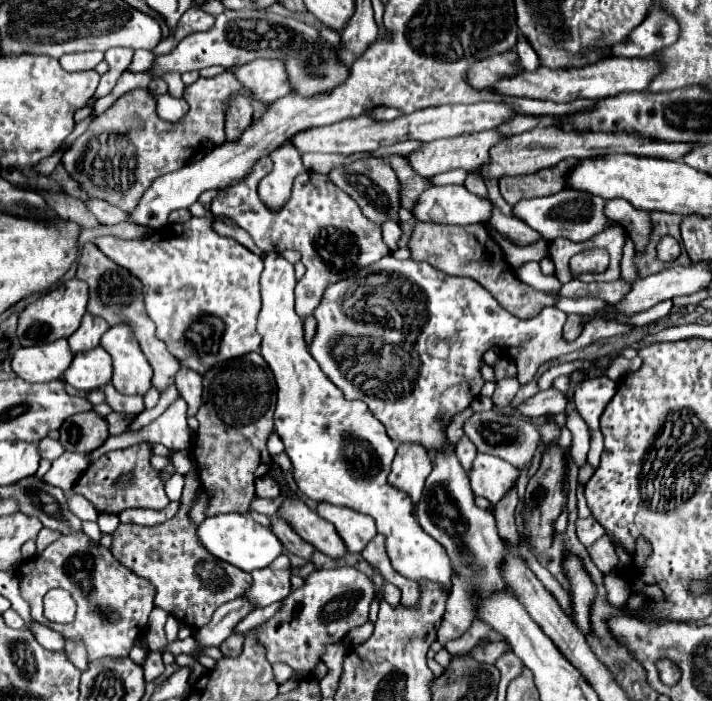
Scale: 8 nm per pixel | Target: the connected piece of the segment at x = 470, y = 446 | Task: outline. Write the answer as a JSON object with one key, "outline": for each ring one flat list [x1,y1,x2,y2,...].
{"outline":[[463,436,463,438,457,442,457,446,455,446,455,452,459,454,459,460,463,462,463,468,469,472,469,468,471,468,471,462,473,462,473,458,475,458,475,454,477,454,477,450,475,450,475,444]]}

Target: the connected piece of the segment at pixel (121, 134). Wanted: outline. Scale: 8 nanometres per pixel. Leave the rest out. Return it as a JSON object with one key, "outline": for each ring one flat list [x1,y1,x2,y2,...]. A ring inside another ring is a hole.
{"outline":[[223,72,215,78,199,78,195,84,185,86,183,100,189,104,189,112,175,124,159,118,157,98,149,90,131,90,127,96,123,94,109,110,105,110,91,122,89,130,83,136,79,136,63,154,61,162,91,198,107,200,109,204,125,212,131,212,135,210,143,192,151,186,155,178,181,170,185,164,189,164,191,158,203,150,205,140,211,140,215,146,223,144,225,140,223,112,225,112,225,102,233,92,239,92,239,82,235,82,235,78,231,78,229,72]]}

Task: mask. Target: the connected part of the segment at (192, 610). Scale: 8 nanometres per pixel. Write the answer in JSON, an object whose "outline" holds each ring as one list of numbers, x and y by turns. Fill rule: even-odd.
{"outline":[[189,470,185,474,181,510,171,520,157,526,119,524,119,528,111,534,111,554,115,554,123,566,135,570,135,574,151,580,157,590,155,604,189,628,203,628,211,620,215,608,239,598,251,586,251,574,207,554,207,550,199,546,195,538,195,524,187,518,187,510,191,508,199,486,201,482,197,470]]}

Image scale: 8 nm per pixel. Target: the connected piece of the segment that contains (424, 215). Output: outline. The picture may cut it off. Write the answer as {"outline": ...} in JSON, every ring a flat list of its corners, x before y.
{"outline":[[431,186,413,208,421,222,485,224,493,214,493,202,471,194,465,186]]}

